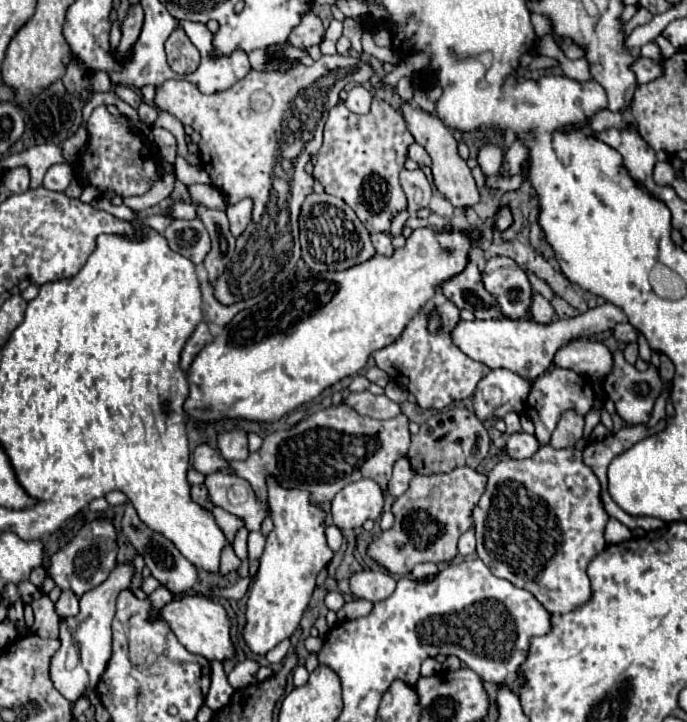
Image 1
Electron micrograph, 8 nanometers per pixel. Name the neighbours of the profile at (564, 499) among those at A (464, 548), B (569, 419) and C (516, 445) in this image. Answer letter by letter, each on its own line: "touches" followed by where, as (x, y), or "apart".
A: touches (476, 540)
B: touches (559, 448)
C: touches (525, 457)

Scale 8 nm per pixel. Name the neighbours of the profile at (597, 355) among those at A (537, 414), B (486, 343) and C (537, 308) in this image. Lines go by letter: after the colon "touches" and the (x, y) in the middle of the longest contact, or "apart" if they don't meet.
A: touches (574, 371)
B: touches (566, 343)
C: apart

